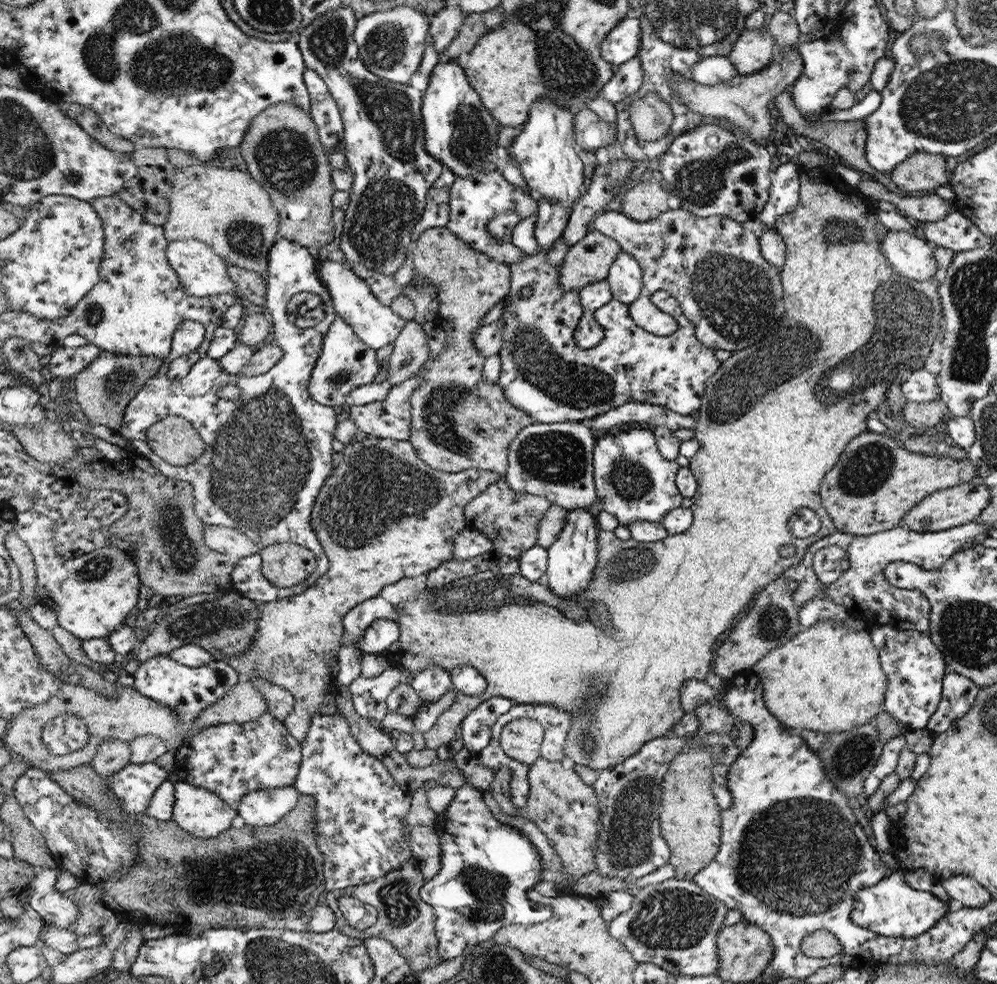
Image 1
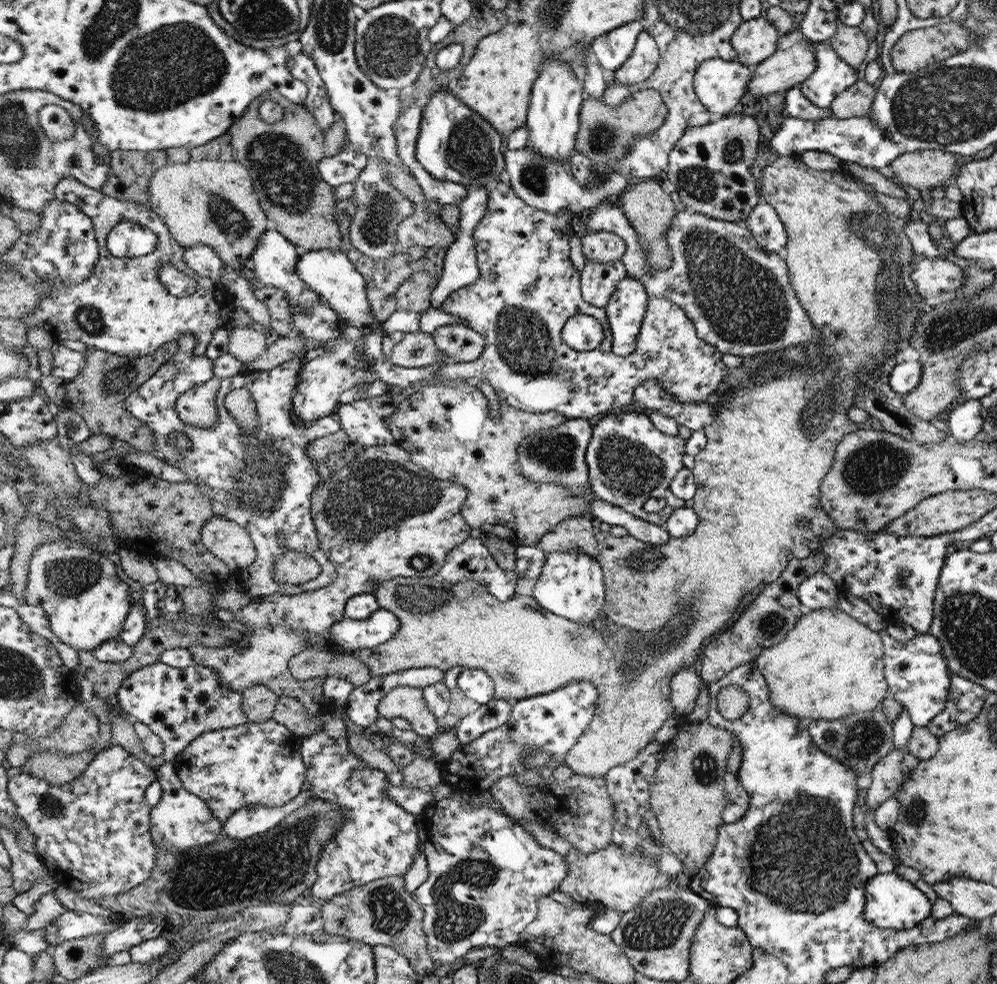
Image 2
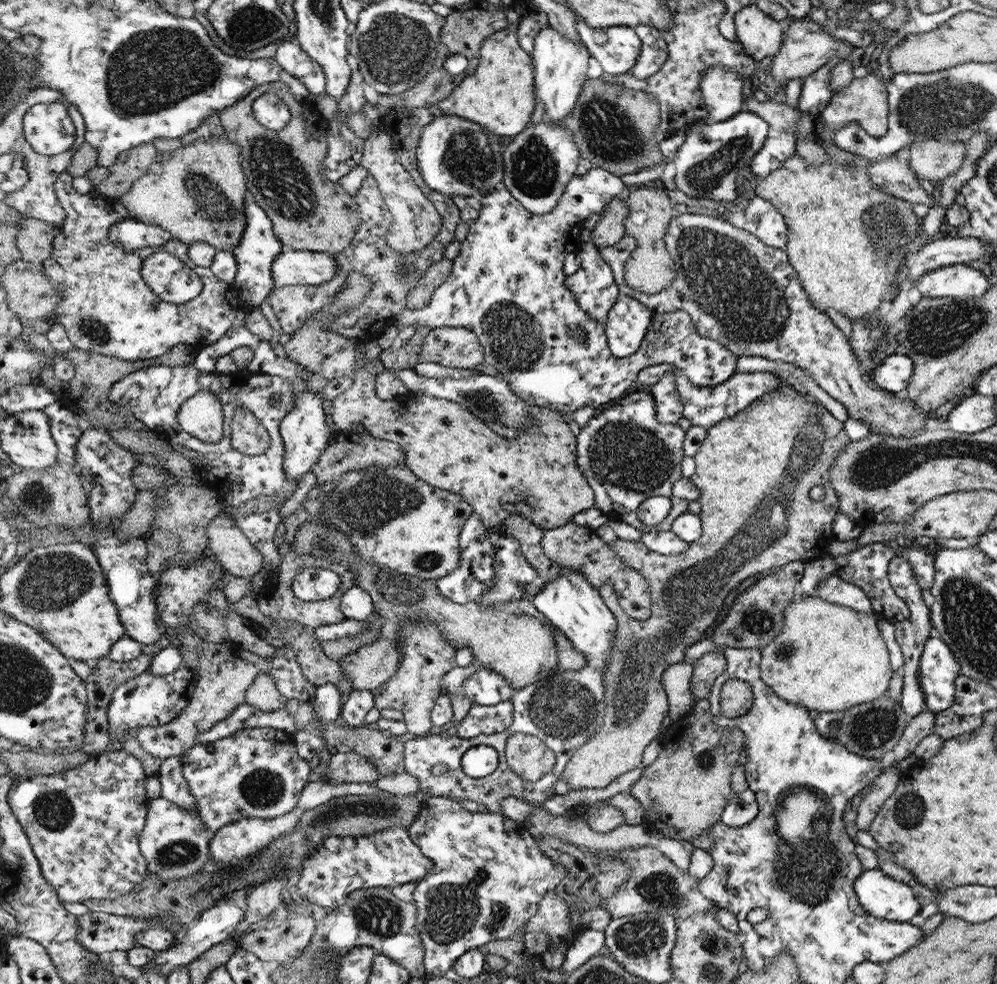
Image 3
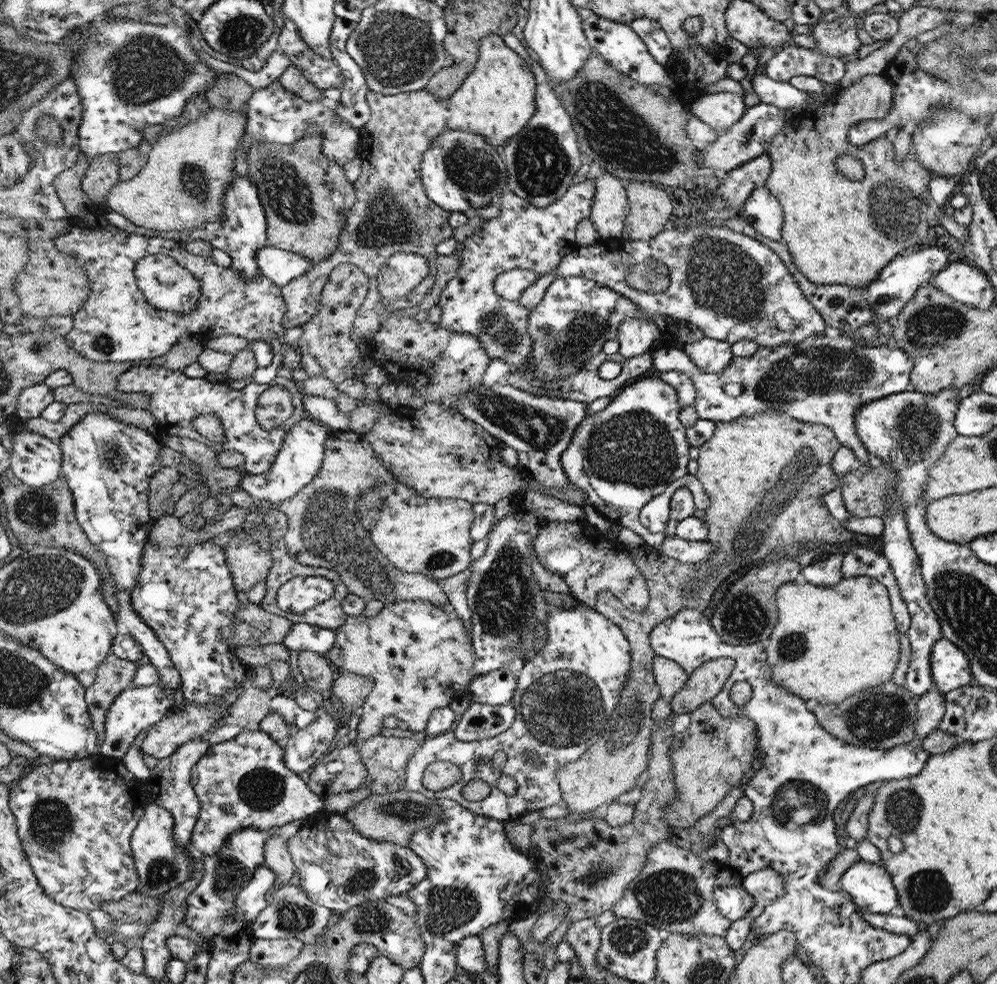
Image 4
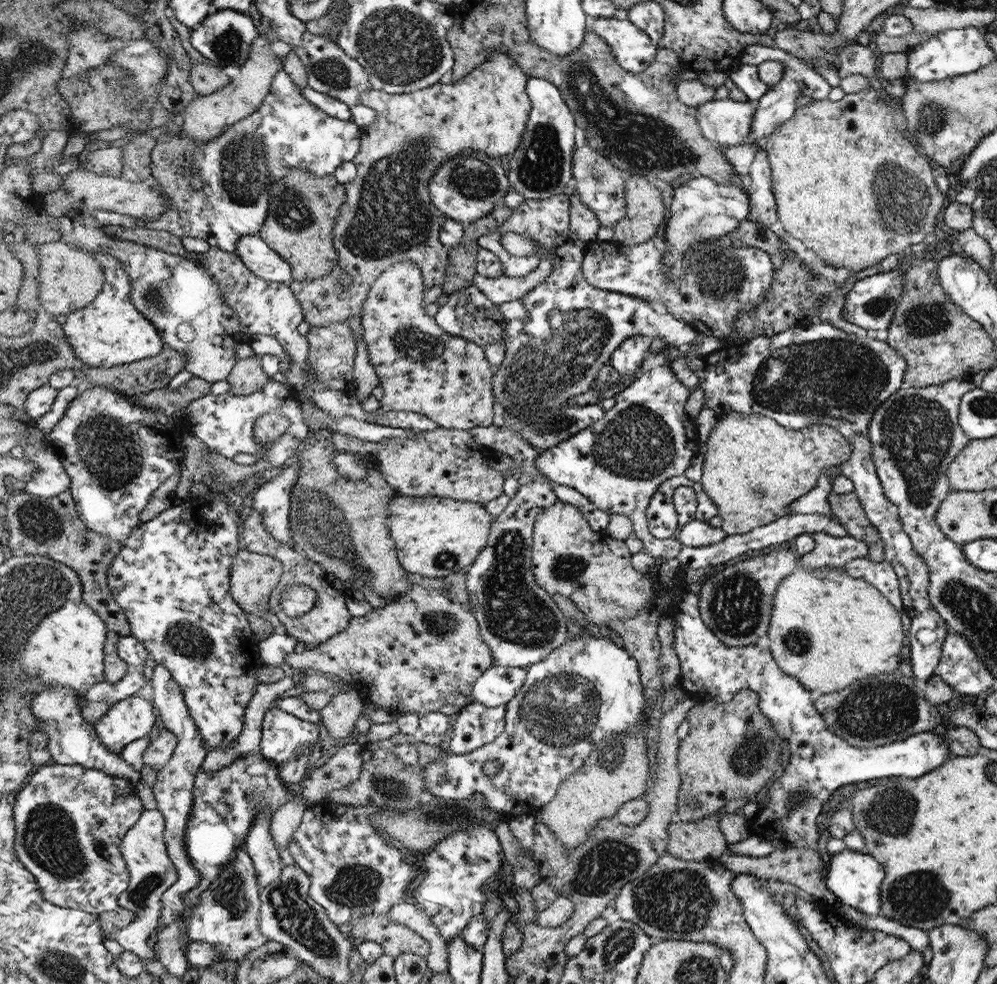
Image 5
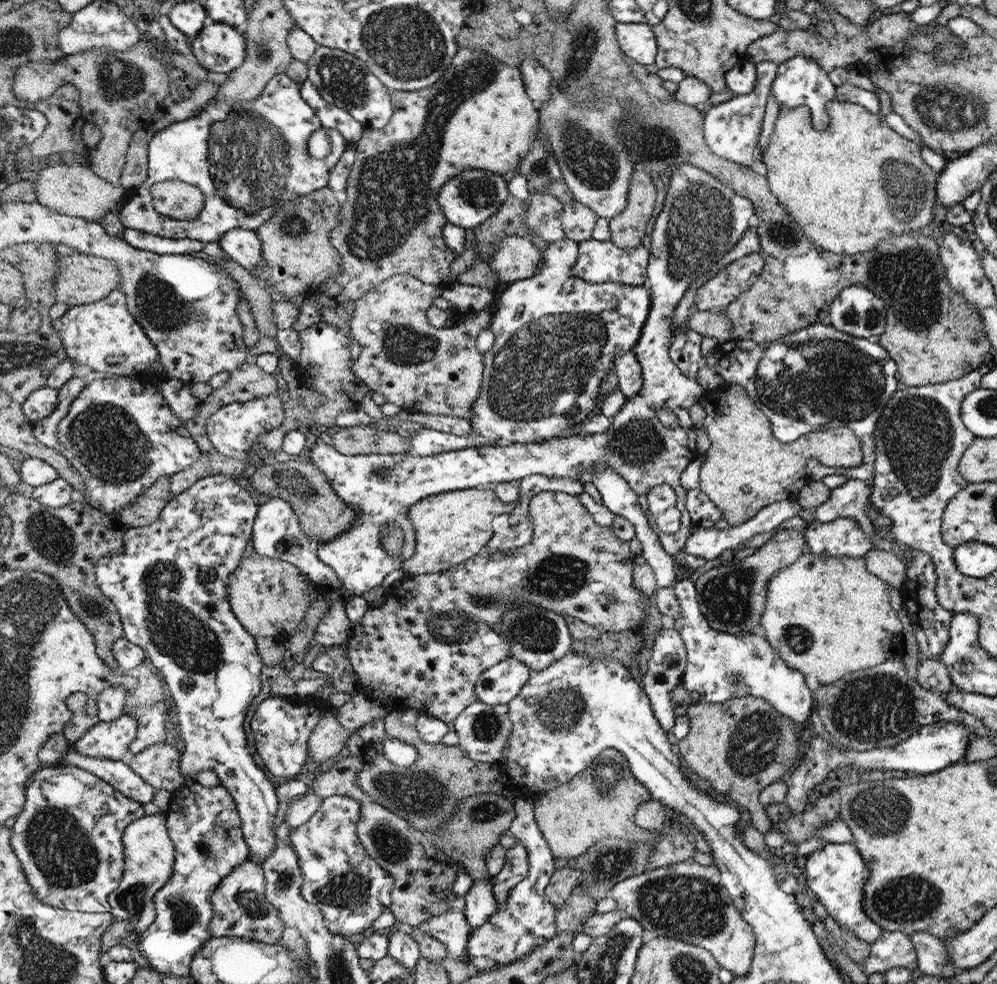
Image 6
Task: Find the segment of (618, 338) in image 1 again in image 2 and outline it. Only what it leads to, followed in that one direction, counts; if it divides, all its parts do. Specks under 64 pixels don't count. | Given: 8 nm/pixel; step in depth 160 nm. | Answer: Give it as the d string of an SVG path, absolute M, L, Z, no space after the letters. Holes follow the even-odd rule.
M506 182L495 183L489 188L489 192L487 215L480 219L474 232L479 267L478 280L455 290L439 306L440 310L458 316L464 325L484 336L487 340L487 350L472 362L447 361L429 380L417 382L404 388L402 392L386 392L380 396L340 404L336 409L341 428L352 443L358 446L374 446L396 442L388 426L391 414L403 400L426 386L428 381L436 379L462 377L473 381L479 378L488 380L500 400L514 408L531 413L556 411L568 419L582 417L593 421L630 404L635 388L648 379L656 379L663 389L681 403L706 401L713 397L729 374L728 367L722 361L723 353L699 337L695 323L683 308L665 298L649 298L638 332L636 349L628 356L618 356L614 352L614 340L606 307L598 308L583 299L583 276L580 268L572 263L572 236L576 236L573 220L577 213L560 212L560 216L552 216L550 212L542 212L522 201ZM577 314L593 316L600 321L604 338L599 349L578 352L562 340L561 330L565 322Z

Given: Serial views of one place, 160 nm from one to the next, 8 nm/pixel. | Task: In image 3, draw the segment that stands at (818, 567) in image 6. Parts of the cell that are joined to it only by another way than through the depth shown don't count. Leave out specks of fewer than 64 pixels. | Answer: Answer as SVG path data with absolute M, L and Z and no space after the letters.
M798 596L788 603L786 626L762 652L762 680L775 693L792 704L804 705L820 712L840 712L857 704L884 696L890 682L890 654L888 645L877 628L881 617L856 612L822 597Z

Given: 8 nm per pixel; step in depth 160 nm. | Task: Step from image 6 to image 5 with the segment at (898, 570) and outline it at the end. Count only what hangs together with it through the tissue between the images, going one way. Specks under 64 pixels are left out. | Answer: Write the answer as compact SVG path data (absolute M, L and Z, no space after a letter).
M852 491L850 493L830 492L828 504L835 518L848 531L850 537L864 541L868 545L868 559L872 563L885 560L884 541L876 531L876 527L867 519L859 497Z

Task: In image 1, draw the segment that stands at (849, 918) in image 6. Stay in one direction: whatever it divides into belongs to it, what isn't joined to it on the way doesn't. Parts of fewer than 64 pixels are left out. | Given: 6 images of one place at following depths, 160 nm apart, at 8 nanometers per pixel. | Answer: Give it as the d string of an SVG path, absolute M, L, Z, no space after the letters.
M900 869L880 880L878 884L863 887L857 892L856 899L853 899L852 921L881 937L912 938L930 931L947 914L949 903L950 900L941 900L935 893L912 888L905 880L904 871Z

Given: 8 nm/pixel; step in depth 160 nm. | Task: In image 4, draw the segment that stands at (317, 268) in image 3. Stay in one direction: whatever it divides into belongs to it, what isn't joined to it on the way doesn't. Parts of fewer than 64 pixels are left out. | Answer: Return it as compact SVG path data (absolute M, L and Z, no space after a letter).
M270 245L263 246L259 251L256 251L255 260L258 261L259 274L268 277L280 288L313 268L311 262L309 262L306 257Z

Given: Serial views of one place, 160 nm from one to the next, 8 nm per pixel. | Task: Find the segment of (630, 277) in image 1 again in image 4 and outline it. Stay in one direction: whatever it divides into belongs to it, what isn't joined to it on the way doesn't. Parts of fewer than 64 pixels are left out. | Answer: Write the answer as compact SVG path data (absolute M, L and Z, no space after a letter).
M627 318L619 326L616 340L620 344L618 353L624 358L634 358L648 353L662 336L659 328L647 318Z

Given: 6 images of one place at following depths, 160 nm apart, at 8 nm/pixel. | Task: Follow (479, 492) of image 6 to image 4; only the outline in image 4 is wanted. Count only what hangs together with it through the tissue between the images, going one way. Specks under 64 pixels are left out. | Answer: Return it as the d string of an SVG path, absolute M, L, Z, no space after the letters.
M397 480L392 484L381 482L367 490L360 500L361 524L373 540L372 544L400 570L420 572L432 580L446 579L469 568L474 543L471 527L475 519L471 502L420 496L413 488Z

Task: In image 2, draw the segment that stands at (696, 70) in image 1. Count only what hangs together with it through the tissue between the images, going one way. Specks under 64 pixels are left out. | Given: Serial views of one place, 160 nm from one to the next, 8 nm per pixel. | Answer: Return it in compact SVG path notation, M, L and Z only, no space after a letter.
M706 60L695 73L696 94L708 112L723 117L736 116L744 108L744 96L748 96L752 72L753 68L738 61Z

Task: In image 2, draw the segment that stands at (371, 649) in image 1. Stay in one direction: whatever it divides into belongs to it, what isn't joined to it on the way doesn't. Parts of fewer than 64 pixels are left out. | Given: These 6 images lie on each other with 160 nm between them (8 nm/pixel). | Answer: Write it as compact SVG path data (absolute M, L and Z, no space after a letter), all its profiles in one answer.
M382 608L367 620L345 618L332 628L331 638L352 653L383 645L399 633L400 624L398 617Z

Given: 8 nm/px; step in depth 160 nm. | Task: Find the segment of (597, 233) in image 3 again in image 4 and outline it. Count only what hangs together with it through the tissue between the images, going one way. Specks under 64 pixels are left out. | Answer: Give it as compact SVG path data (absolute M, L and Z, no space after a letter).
M610 173L595 177L595 203L589 219L594 223L602 240L621 238L626 226L626 183Z

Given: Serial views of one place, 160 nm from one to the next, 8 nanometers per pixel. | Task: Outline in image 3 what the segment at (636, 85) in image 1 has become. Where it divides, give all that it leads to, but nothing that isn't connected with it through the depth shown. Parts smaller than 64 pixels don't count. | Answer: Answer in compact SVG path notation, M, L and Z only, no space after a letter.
M638 25L634 27L643 43L641 57L636 62L630 74L636 80L646 80L659 72L664 63L667 62L669 48L661 37L660 30L650 25Z

